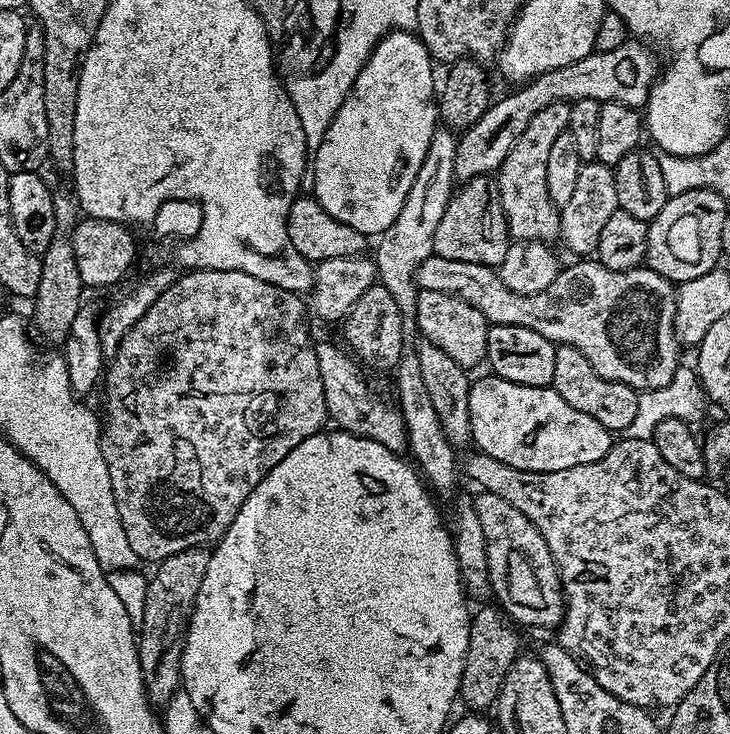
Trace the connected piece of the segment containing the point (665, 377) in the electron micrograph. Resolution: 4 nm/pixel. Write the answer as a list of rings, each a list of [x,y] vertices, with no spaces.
[[[430,255],[426,258],[426,262],[422,262],[422,266],[418,266],[416,271],[416,287],[420,292],[426,290],[438,290],[438,294],[454,294],[460,296],[466,302],[470,302],[470,306],[474,306],[474,310],[478,310],[488,319],[489,325],[505,324],[506,326],[526,326],[526,330],[534,330],[534,334],[542,334],[542,338],[552,341],[553,344],[559,346],[574,346],[586,358],[586,362],[590,362],[590,366],[594,366],[594,370],[598,370],[598,374],[607,380],[614,382],[622,382],[626,386],[637,390],[645,390],[650,388],[666,386],[674,377],[677,368],[681,367],[680,351],[682,345],[676,338],[676,293],[677,285],[672,281],[662,278],[662,274],[658,274],[653,268],[641,266],[639,268],[631,268],[630,270],[609,270],[606,266],[602,266],[600,261],[595,258],[580,258],[567,268],[561,267],[554,282],[546,290],[541,290],[538,294],[518,294],[514,290],[510,290],[503,284],[499,271],[496,268],[487,268],[484,264],[478,262],[458,262],[458,258],[442,258],[438,255]]]

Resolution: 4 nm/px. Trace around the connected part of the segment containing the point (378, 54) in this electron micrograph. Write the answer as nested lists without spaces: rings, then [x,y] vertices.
[[[393,30],[386,36],[382,36],[374,46],[374,50],[368,55],[368,60],[362,66],[354,86],[348,91],[348,96],[342,102],[342,106],[334,114],[330,122],[324,141],[321,142],[314,150],[313,158],[310,160],[310,180],[312,176],[312,188],[314,199],[330,214],[330,218],[338,218],[346,226],[358,230],[365,238],[379,237],[394,223],[394,218],[398,218],[398,210],[402,210],[402,202],[406,202],[406,194],[410,194],[410,186],[414,186],[414,178],[418,174],[419,168],[422,167],[422,158],[426,158],[426,150],[430,150],[430,138],[438,126],[438,80],[432,77],[432,67],[434,61],[426,46],[420,40],[419,35],[412,30]]]

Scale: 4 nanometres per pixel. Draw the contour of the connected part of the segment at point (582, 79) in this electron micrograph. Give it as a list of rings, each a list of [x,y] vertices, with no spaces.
[[[625,42],[622,46],[618,46],[618,50],[609,52],[593,50],[586,58],[582,58],[570,66],[541,72],[539,76],[521,83],[517,87],[520,88],[517,92],[512,92],[509,96],[502,97],[501,100],[493,99],[482,114],[482,118],[478,118],[478,122],[463,129],[462,135],[459,137],[454,154],[455,179],[463,182],[475,176],[487,176],[495,173],[502,166],[506,154],[510,154],[514,142],[518,142],[518,138],[522,138],[522,130],[526,130],[526,126],[530,126],[530,118],[534,118],[534,114],[538,114],[538,110],[546,110],[546,106],[551,104],[563,104],[580,99],[596,99],[610,104],[625,104],[637,110],[643,109],[647,105],[648,95],[658,75],[658,64],[656,68],[656,60],[652,55],[654,55],[653,49],[640,42]]]

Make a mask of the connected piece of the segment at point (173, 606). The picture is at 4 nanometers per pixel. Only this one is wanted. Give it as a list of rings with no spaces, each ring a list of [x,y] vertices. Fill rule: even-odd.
[[[201,546],[170,554],[170,558],[155,565],[156,573],[144,592],[144,609],[138,612],[138,647],[144,679],[144,692],[153,706],[170,702],[175,690],[181,689],[180,659],[184,649],[184,636],[188,632],[188,619],[192,616],[206,566],[210,566],[211,551]]]

